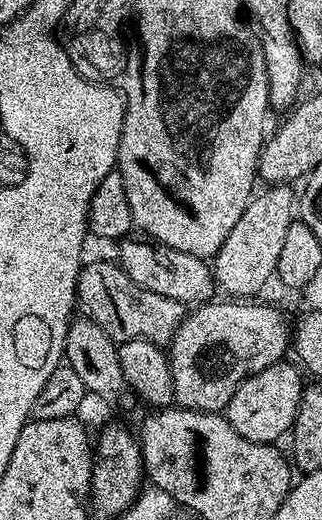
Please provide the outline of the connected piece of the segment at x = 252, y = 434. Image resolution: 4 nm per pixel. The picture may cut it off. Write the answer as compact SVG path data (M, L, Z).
M279 362L250 376L237 388L224 409L224 415L236 431L244 438L261 444L274 444L293 429L304 389L303 373L293 363Z

